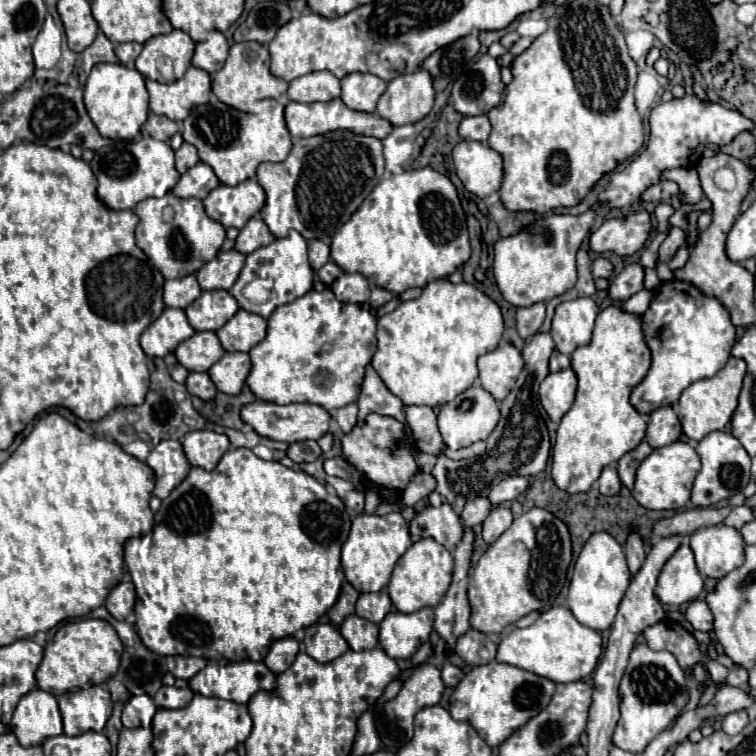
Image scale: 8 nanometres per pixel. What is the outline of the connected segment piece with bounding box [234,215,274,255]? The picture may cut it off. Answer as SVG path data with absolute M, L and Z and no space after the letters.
M254 215L242 229L240 235L236 237L236 245L234 249L238 249L240 253L248 255L254 249L262 247L262 245L270 245L274 241L274 237L270 235L266 223L260 219L260 215Z

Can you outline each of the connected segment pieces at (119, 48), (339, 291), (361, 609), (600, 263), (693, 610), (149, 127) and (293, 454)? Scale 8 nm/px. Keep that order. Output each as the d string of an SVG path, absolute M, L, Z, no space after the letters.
M118 43L118 45L114 47L114 51L116 51L116 57L120 59L122 65L134 67L134 61L136 61L136 57L140 55L142 45L140 45L140 43Z
M342 273L334 285L330 285L338 301L346 303L366 303L370 297L370 285L360 273Z
M386 591L362 593L356 603L356 615L372 623L380 623L390 613L390 609L392 609L392 603Z
M598 257L598 259L594 261L594 265L592 265L592 275L594 275L594 279L598 279L598 277L610 279L610 277L614 275L614 265L610 263L610 259Z
M702 599L690 601L690 605L686 609L686 619L690 621L690 625L694 629L700 629L700 631L710 631L712 629L712 621L714 621L710 607Z
M154 113L148 115L148 121L146 121L144 129L146 129L154 139L166 141L166 143L172 139L172 135L176 135L176 133L180 131L174 121L170 121L170 119L164 117L164 115L154 115Z
M298 441L288 447L286 455L294 463L306 463L306 461L316 461L322 455L322 449L318 447L316 441Z

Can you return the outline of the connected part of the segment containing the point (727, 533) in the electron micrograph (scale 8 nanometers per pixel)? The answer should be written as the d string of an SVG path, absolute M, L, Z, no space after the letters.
M712 525L690 535L690 547L702 577L720 579L744 563L744 539L728 525Z

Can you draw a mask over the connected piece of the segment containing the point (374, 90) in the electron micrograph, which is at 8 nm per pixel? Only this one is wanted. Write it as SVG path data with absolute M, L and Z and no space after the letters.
M350 73L342 79L342 101L348 109L374 113L386 83L370 73Z

